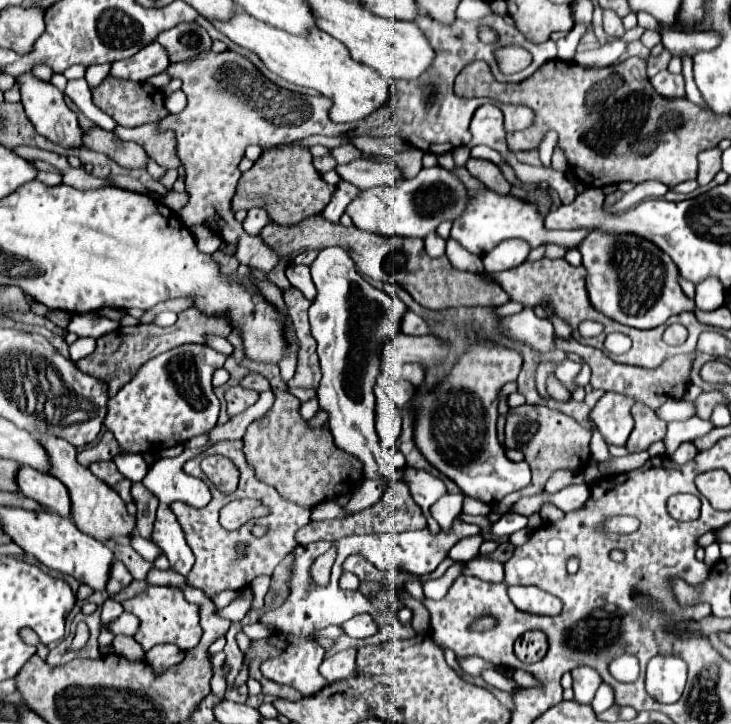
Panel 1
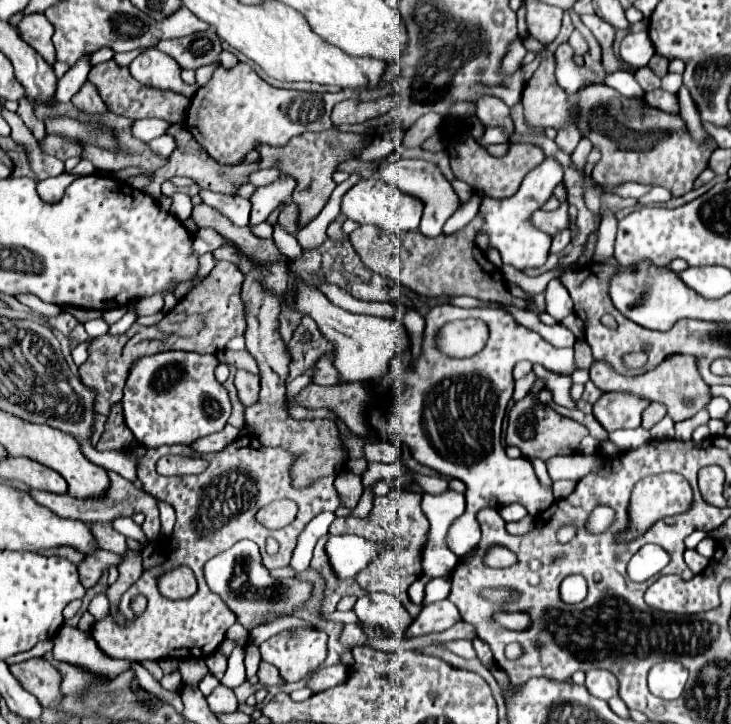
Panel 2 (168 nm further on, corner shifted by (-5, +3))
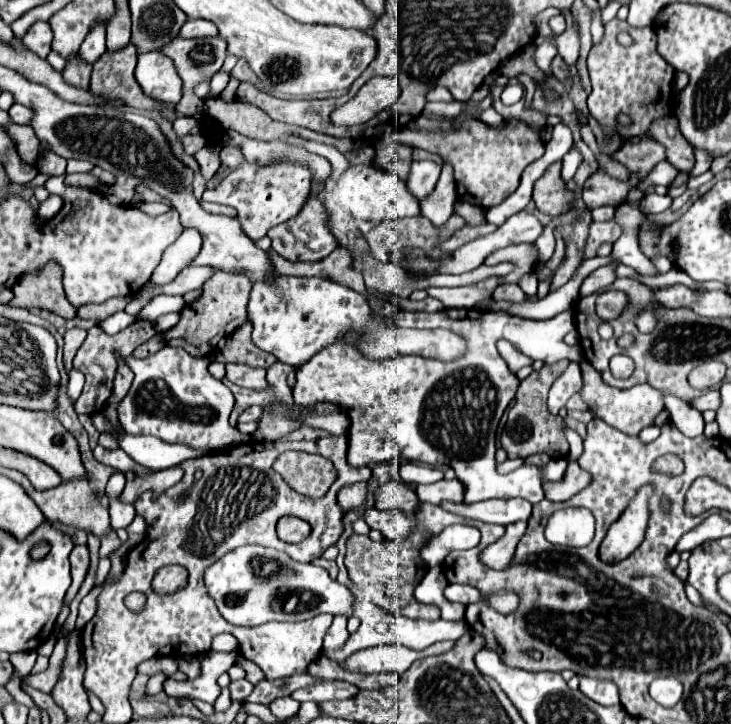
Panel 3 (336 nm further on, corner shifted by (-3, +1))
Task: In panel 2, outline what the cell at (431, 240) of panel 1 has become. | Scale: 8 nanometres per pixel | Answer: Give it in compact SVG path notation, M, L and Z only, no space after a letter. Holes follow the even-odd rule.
M400 158L398 162L382 164L378 168L376 176L382 182L400 188L406 194L422 198L422 202L424 202L424 216L422 216L422 222L420 222L420 232L424 236L430 236L430 238L432 236L442 236L444 222L458 210L460 202L458 202L458 196L456 196L452 184L442 176L442 172L434 164L430 164L426 160L406 160L406 158Z

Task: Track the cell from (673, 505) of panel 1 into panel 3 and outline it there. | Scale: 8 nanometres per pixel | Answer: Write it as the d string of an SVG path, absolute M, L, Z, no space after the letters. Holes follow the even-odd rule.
M644 486L630 502L628 510L620 516L620 520L610 526L606 538L600 544L600 558L604 558L604 562L620 562L640 546L648 522L650 494L652 486Z

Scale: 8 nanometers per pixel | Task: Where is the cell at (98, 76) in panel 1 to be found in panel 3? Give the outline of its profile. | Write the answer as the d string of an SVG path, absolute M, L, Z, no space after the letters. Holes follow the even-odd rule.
M220 36L214 38L176 38L172 44L168 44L166 48L162 48L162 52L174 60L178 76L182 78L182 88L184 88L184 96L182 100L176 104L176 110L180 114L196 114L204 110L204 102L194 94L194 86L200 82L210 82L210 78L222 68L224 60L226 60L226 42Z

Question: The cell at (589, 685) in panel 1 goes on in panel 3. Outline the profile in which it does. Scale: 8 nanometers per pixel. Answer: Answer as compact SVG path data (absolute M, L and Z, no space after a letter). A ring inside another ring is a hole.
M580 676L580 692L602 706L620 704L618 688L610 680L596 680L596 678L588 678L588 676Z

